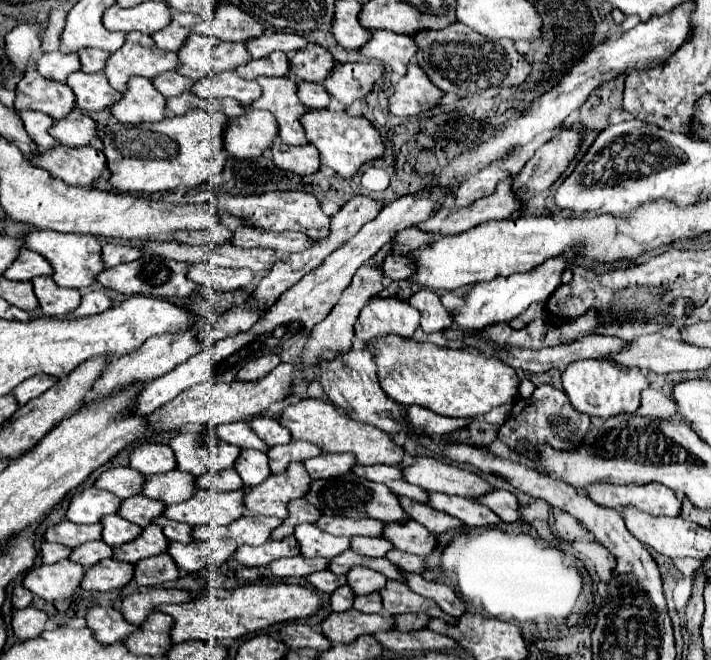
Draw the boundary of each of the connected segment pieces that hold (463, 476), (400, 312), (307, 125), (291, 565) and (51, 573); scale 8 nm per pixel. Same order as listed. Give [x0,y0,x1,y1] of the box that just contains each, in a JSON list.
[[404,457,494,499],[354,297,420,341],[300,109,384,177],[270,555,328,577],[24,559,86,601]]

